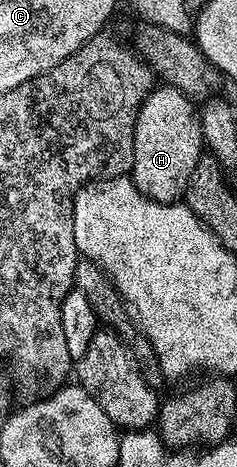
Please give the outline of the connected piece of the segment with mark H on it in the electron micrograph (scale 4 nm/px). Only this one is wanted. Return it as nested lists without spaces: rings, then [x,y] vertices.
[[[153,86],[138,109],[138,121],[134,125],[134,161],[130,172],[134,186],[147,199],[153,199],[159,203],[175,203],[183,200],[186,181],[190,181],[190,173],[194,173],[194,165],[198,165],[205,151],[206,144],[200,128],[197,104],[189,96],[183,95],[177,87]]]

